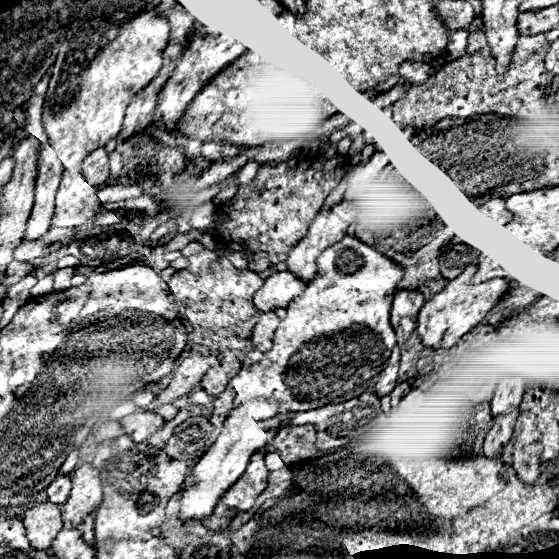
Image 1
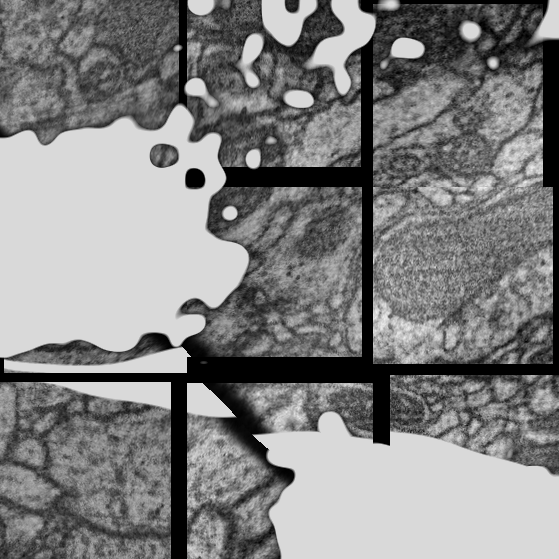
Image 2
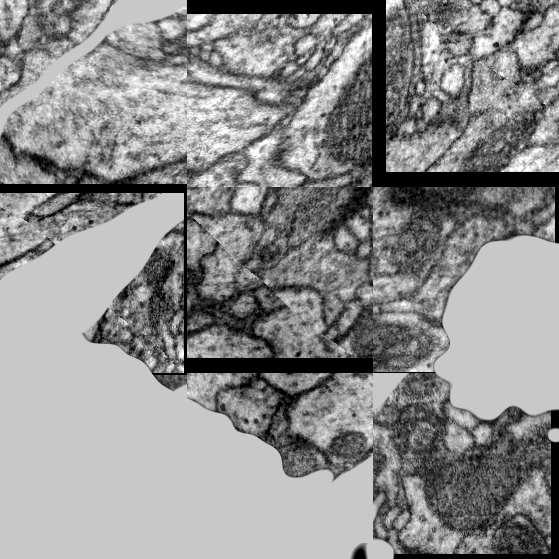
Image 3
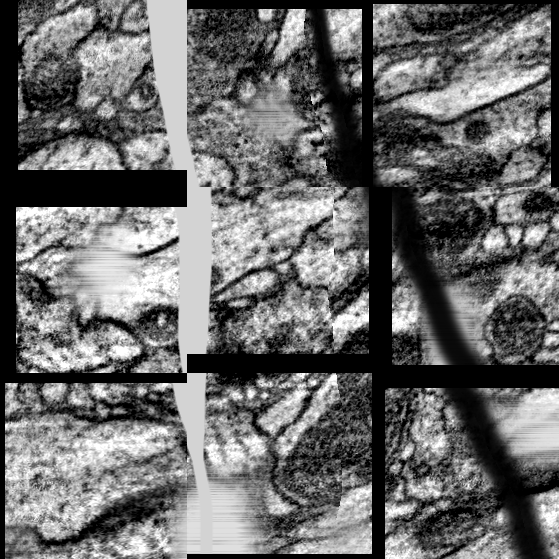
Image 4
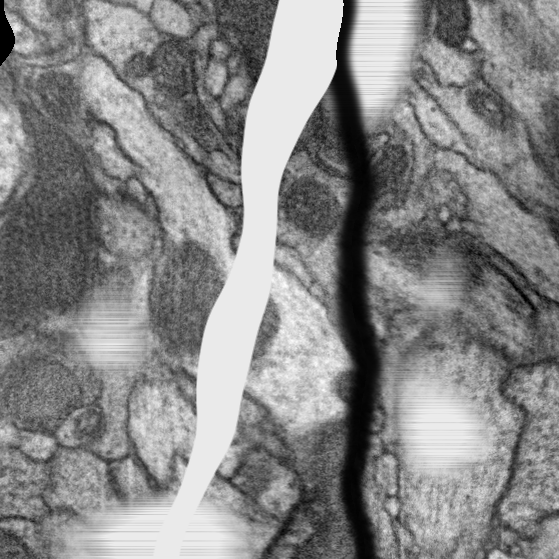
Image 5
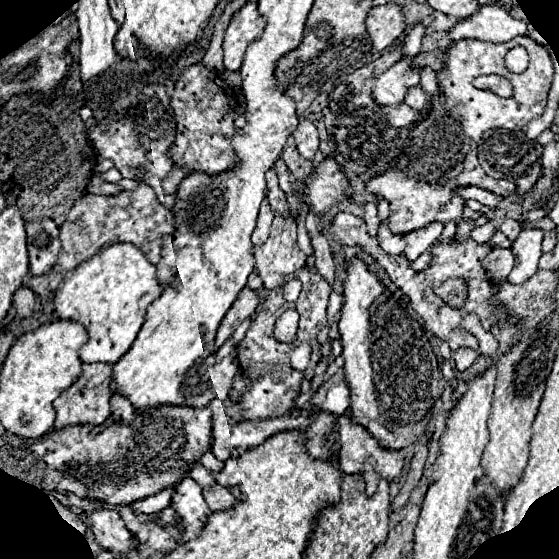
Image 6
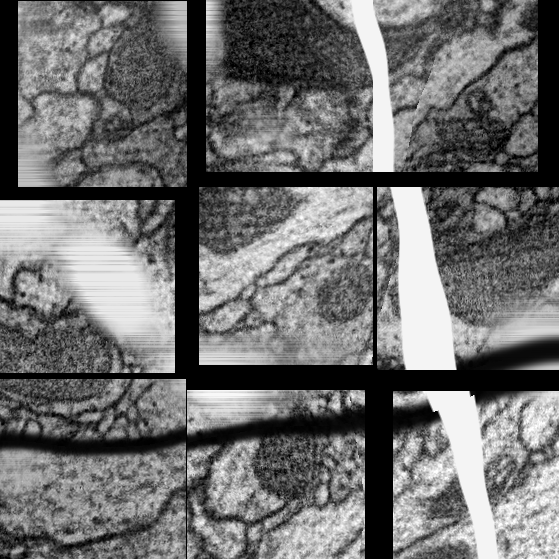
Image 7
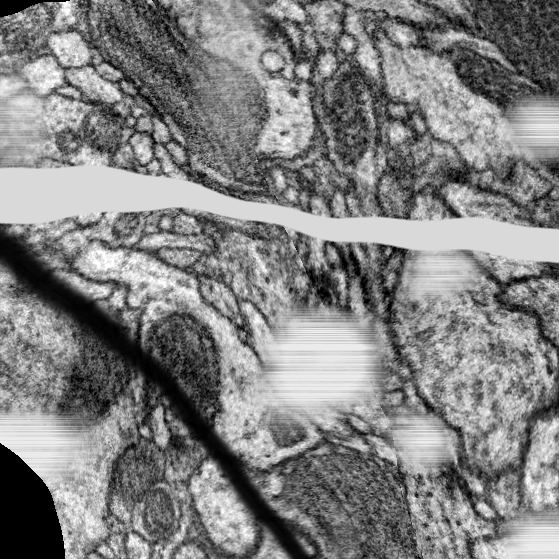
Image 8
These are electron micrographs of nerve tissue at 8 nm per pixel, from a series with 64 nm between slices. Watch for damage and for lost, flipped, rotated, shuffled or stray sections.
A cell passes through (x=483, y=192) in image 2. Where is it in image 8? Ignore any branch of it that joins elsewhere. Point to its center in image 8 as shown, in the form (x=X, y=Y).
(x=145, y=123)

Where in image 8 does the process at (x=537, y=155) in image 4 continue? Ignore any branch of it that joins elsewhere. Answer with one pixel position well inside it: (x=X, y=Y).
(x=95, y=89)

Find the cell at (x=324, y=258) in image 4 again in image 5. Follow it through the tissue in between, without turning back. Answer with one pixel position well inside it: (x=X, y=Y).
(x=331, y=220)

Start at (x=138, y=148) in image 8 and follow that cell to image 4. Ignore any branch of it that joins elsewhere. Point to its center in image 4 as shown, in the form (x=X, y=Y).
(x=528, y=208)

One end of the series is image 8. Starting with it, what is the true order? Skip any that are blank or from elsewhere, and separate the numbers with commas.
8, 1, 2, 5, 7, 3, 6, 4

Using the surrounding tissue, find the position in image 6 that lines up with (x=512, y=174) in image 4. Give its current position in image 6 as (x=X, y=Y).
(x=379, y=40)

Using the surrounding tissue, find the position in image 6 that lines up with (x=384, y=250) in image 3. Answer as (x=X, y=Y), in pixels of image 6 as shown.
(x=147, y=169)

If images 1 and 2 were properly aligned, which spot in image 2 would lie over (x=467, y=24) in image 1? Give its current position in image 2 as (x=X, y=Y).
(x=30, y=445)

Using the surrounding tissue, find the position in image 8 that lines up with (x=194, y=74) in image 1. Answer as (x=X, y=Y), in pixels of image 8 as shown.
(x=460, y=207)

